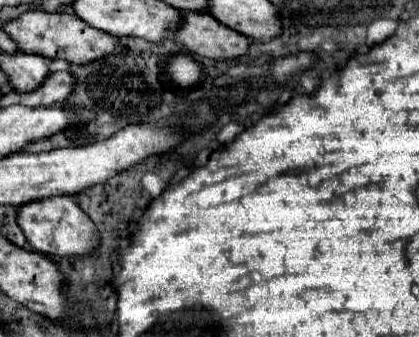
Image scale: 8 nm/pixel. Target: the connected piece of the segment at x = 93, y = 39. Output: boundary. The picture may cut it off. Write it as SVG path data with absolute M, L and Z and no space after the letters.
M27 11L19 19L9 21L3 27L3 31L9 33L11 37L15 37L15 41L17 41L17 45L21 45L23 53L43 55L47 59L63 59L63 61L75 63L75 65L87 65L87 63L103 59L105 55L111 55L111 53L125 55L125 47L119 43L117 37L103 33L103 31L87 25L77 15L69 15L69 13Z

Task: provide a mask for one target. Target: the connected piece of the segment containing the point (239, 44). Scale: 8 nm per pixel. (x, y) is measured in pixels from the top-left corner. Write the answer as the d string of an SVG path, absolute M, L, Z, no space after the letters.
M183 13L175 39L213 61L239 59L249 51L251 43L245 35L221 25L211 13Z

